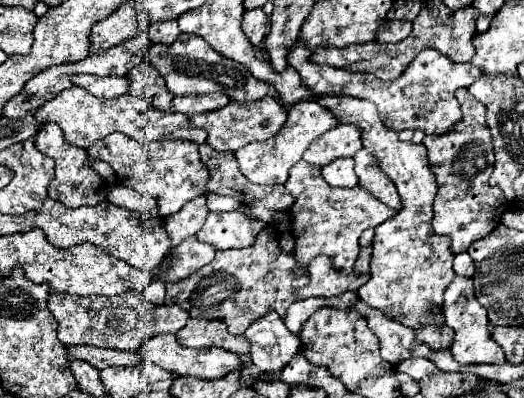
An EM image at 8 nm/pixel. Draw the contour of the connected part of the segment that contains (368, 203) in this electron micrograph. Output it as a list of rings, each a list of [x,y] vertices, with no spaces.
[[[299,161],[295,167],[291,167],[285,187],[297,199],[289,211],[293,219],[295,257],[301,265],[295,273],[303,273],[303,269],[307,269],[307,265],[315,255],[333,257],[333,265],[339,267],[341,273],[349,273],[359,255],[361,233],[369,227],[381,225],[383,221],[391,219],[397,213],[395,209],[387,207],[383,201],[373,197],[361,185],[355,185],[351,189],[339,189],[327,185],[321,177],[321,169],[307,161]]]

